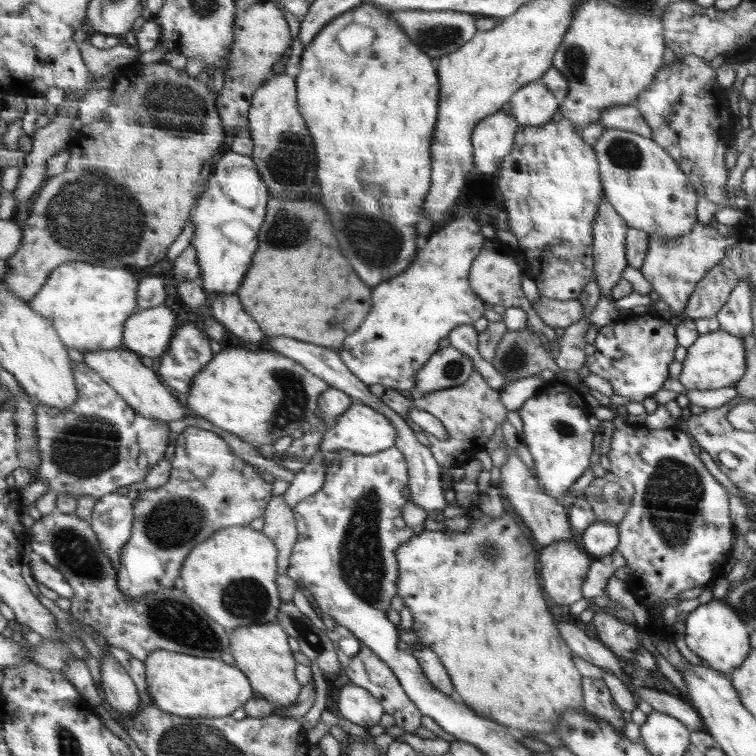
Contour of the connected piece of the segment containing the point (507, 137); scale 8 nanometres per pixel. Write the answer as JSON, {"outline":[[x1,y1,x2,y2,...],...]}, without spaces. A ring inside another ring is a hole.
{"outline":[[496,112,482,120,473,134,476,171,494,174,494,170,499,170,498,164,512,151,514,136,519,130,514,118,504,112]]}

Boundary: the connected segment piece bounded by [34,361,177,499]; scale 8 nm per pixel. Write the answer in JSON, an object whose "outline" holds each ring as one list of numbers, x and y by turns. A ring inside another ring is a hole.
{"outline":[[73,362,74,372,77,376,78,388,81,389,80,398,68,410,59,410,53,405,44,404,34,398,37,412,37,429,41,450,41,471,39,477,49,482,52,491,59,494,95,496,112,495,116,490,136,484,144,484,149,478,150,471,161,463,166,456,168,443,176,433,177,428,170,422,161,418,144,416,138,412,110,381,106,380,100,372,94,370,87,362]]}

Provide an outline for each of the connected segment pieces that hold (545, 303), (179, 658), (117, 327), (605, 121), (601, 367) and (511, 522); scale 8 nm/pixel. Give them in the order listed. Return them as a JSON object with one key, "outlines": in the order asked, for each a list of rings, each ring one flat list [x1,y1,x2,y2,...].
{"outlines":[[[540,295,538,302,532,305,534,312,540,316,542,322,552,328,563,328,574,324,582,318,582,305,574,300,557,301]],[[158,650,146,660,150,694,155,705,176,716,185,718,221,718,231,715,255,697,249,677,236,666,225,664,220,658,192,656,168,650]],[[69,262,50,275,49,282,31,304,36,312,53,321,66,346,84,354,88,350,120,349,125,343,126,325,140,311,141,280,131,267]],[[620,105,606,109,602,112,599,121,603,128,621,129,624,131,640,133,644,137,652,137,652,132,648,128,641,112,635,105]],[[652,314,640,315,640,318,628,324,622,324,619,319,608,326,600,327,597,337,593,343,596,347,594,354,586,357,586,365,591,374,594,376,602,377,607,382,610,382,614,394,618,396,628,396,634,402,642,403,646,396,658,392,664,384,664,380,668,378,668,366,670,362,674,360,674,348,676,348,677,334,676,326,658,320,658,318,652,318]],[[508,507,500,518,491,518,491,516,484,514,482,519,478,519,478,521,470,520,471,527,464,532,456,532,448,528,436,528,432,525,426,526,426,529,422,529,417,535,414,535,413,539,398,548,398,552,396,552,400,569,398,596,402,598,404,606,412,613,414,624,412,624,411,630,418,638,413,649,422,649,422,647,432,649,440,657,440,663,447,670,456,698,468,705,475,713,496,721,498,725,506,727,520,738,531,737,531,735,540,733,552,733,566,711,583,706,582,678,587,677,582,676,581,671,574,667,573,650,569,648,561,636,558,616,554,616,554,608,550,608,550,597,546,595,545,580,542,580,541,568,539,567,543,547,538,546,532,529,521,518,522,516,518,516,518,513,514,512,514,508]]]}

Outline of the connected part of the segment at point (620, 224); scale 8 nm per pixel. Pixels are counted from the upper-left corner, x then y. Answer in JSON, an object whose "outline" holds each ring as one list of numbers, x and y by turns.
{"outline":[[604,198,593,224,593,253,596,257,593,270,601,296,613,297,611,292,628,267,625,257,628,232,627,221]]}

